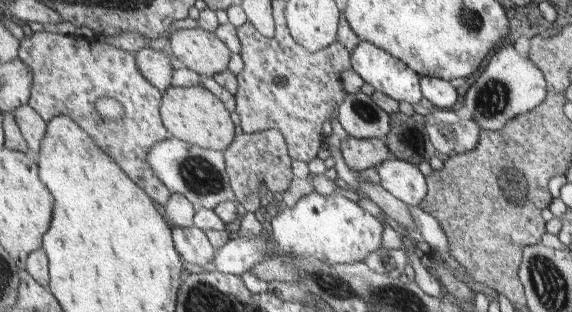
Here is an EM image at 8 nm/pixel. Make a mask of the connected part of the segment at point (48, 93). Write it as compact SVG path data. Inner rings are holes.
M40 31L25 37L19 57L33 72L30 104L47 122L55 116L71 116L105 154L111 154L151 198L166 207L172 192L149 164L149 152L157 142L171 137L162 119L164 93L139 70L135 53L94 38L86 39ZM111 96L125 106L123 116L111 120L97 112L97 100Z

